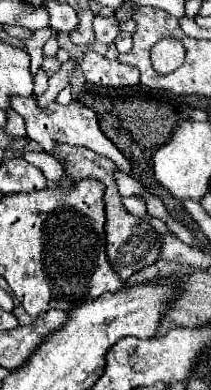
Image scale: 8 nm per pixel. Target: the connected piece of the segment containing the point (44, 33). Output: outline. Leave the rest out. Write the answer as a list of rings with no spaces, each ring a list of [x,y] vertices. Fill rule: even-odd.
[[[46,27],[44,29],[34,31],[30,39],[24,40],[26,50],[30,56],[30,71],[34,78],[37,71],[41,67],[44,61],[43,46],[46,41],[53,35],[59,36],[60,32],[53,30],[51,27]]]

